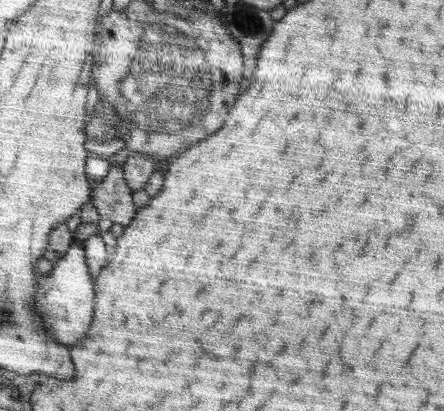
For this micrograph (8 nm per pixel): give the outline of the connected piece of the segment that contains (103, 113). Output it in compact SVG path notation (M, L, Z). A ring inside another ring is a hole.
M98 99L94 112L87 116L86 134L96 142L110 142L117 138L115 122L122 121L119 112L108 102Z

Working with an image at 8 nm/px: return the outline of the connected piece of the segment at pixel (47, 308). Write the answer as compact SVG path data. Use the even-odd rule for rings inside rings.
M73 239L61 260L58 260L53 269L40 280L39 291L34 295L31 310L35 310L37 322L43 324L50 338L66 346L72 346L86 336L92 322L94 283L86 264L82 242Z

